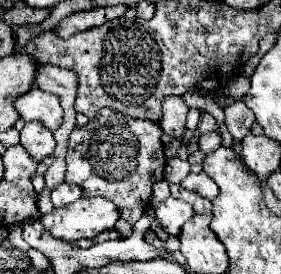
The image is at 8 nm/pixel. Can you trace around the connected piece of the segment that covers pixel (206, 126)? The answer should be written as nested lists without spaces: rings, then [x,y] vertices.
[[[203,112],[201,120],[199,120],[199,132],[201,132],[201,134],[205,134],[205,132],[217,132],[217,130],[219,130],[217,120],[215,120],[211,114]]]

